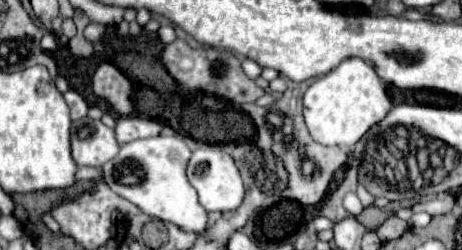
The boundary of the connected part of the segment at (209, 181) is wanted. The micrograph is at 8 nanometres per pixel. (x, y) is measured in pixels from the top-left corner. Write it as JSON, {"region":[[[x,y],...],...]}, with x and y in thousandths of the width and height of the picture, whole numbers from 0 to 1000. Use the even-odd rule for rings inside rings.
{"region":[[[457,596],[418,604],[409,668],[405,668],[405,708],[409,708],[409,732],[431,772],[431,812],[448,844],[504,844],[526,804],[530,756],[526,756],[526,724],[522,724],[517,676],[509,668],[504,628],[483,612],[483,604],[457,604]]]}

